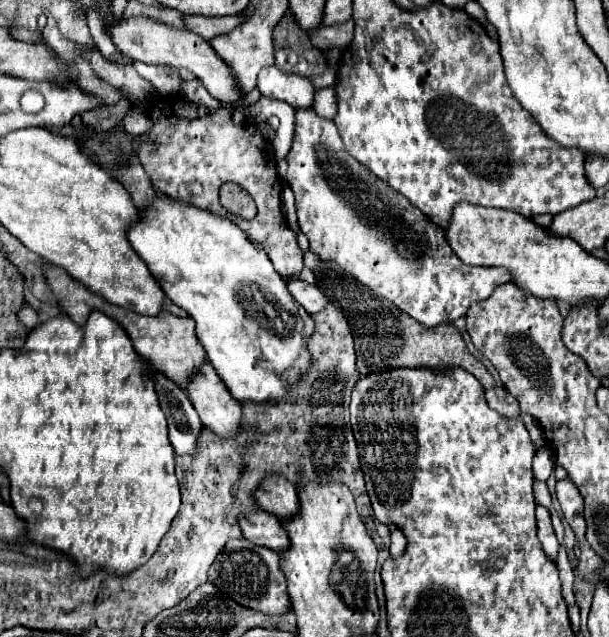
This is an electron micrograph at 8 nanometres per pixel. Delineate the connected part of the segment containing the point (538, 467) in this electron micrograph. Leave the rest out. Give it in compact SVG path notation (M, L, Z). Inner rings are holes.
M543 447L535 453L535 459L533 459L533 473L539 481L547 481L549 475L551 475L551 469L553 469L553 453L549 447Z

